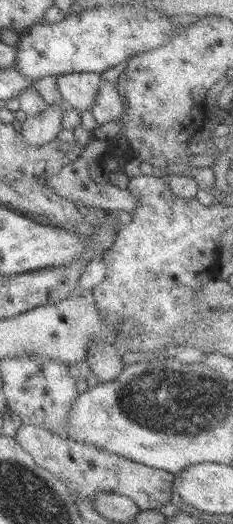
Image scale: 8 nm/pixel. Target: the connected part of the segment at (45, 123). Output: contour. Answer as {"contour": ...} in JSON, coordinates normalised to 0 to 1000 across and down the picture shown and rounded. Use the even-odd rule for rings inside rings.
{"contour":[[[206,200],[185,216],[155,221],[112,221],[82,240],[82,256],[107,275],[185,279],[236,267],[245,252],[262,248],[262,225],[288,212],[270,204]]]}

